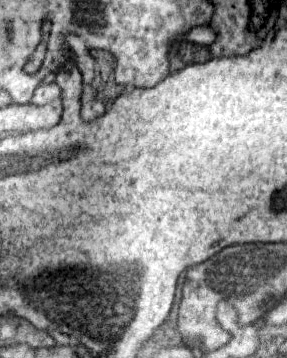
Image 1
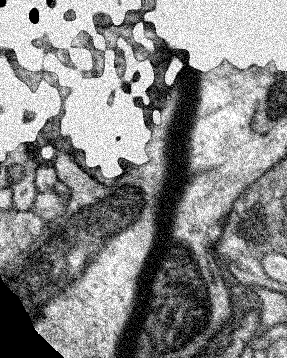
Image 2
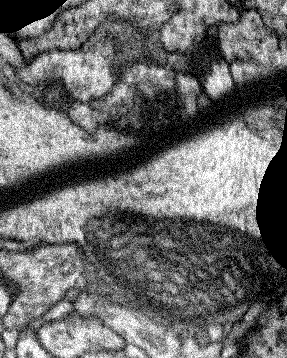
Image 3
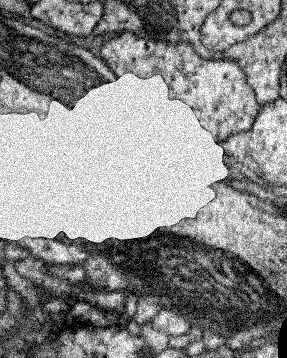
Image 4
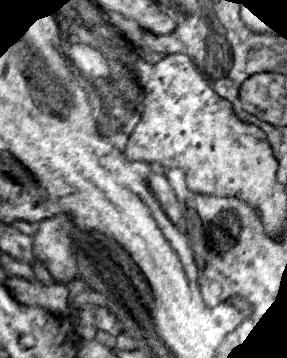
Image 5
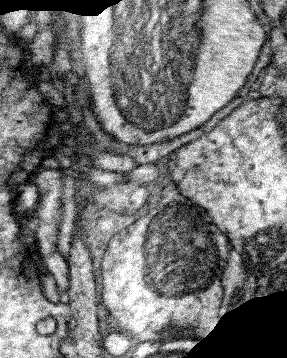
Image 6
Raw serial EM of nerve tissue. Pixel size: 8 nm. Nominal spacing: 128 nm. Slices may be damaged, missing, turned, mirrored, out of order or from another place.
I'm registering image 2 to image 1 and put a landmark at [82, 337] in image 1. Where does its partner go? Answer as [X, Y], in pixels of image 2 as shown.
[181, 356]

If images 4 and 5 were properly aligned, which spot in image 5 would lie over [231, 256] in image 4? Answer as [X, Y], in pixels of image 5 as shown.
[158, 299]

